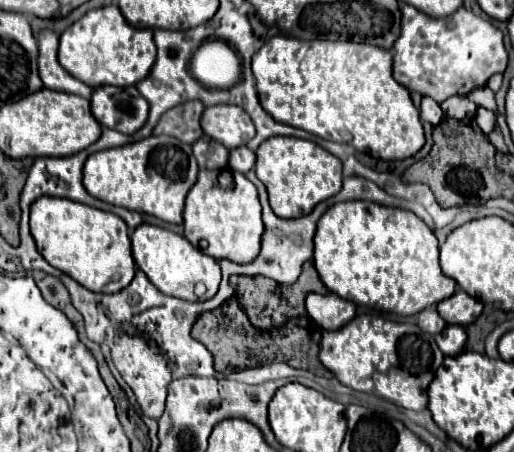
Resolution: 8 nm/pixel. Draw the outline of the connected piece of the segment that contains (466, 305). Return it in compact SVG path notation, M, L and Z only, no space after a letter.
M459 289L451 297L439 301L437 311L449 325L463 325L465 327L479 317L479 313L483 311L483 303Z

